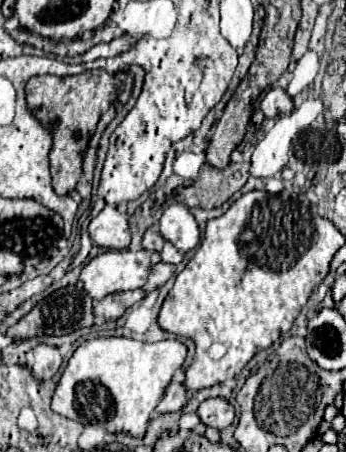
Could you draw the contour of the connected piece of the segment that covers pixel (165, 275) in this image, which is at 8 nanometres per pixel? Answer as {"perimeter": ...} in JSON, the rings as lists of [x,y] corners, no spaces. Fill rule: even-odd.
{"perimeter":[[[159,261],[157,265],[153,265],[153,269],[151,269],[151,273],[149,273],[149,279],[147,279],[147,283],[145,283],[143,289],[149,293],[149,291],[165,285],[167,279],[173,275],[173,269],[175,269],[175,267],[169,267],[169,263]]]}

